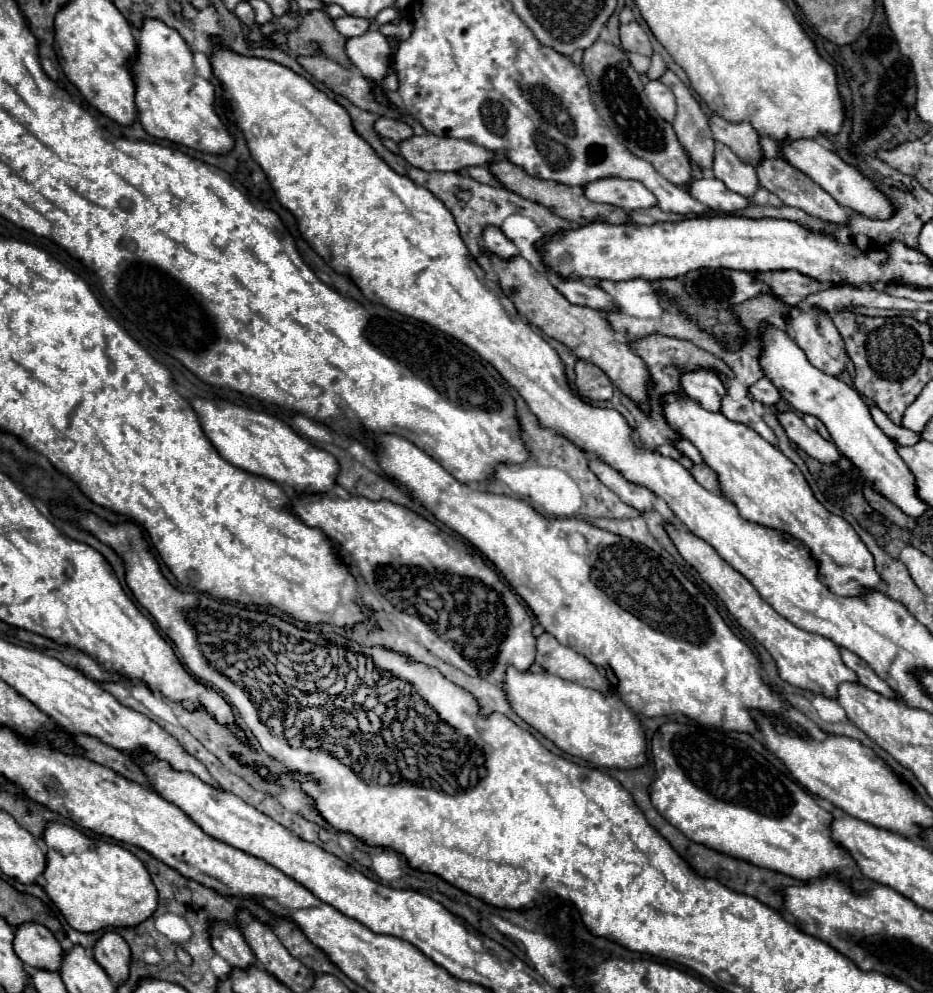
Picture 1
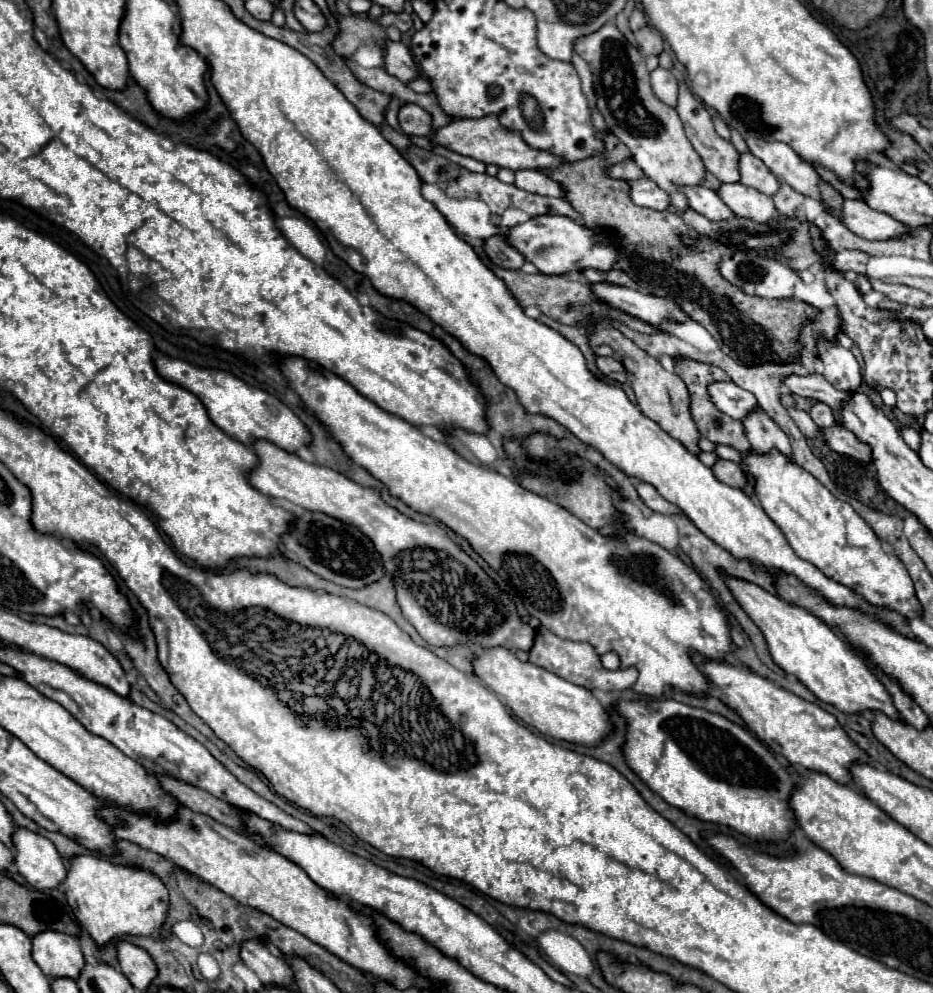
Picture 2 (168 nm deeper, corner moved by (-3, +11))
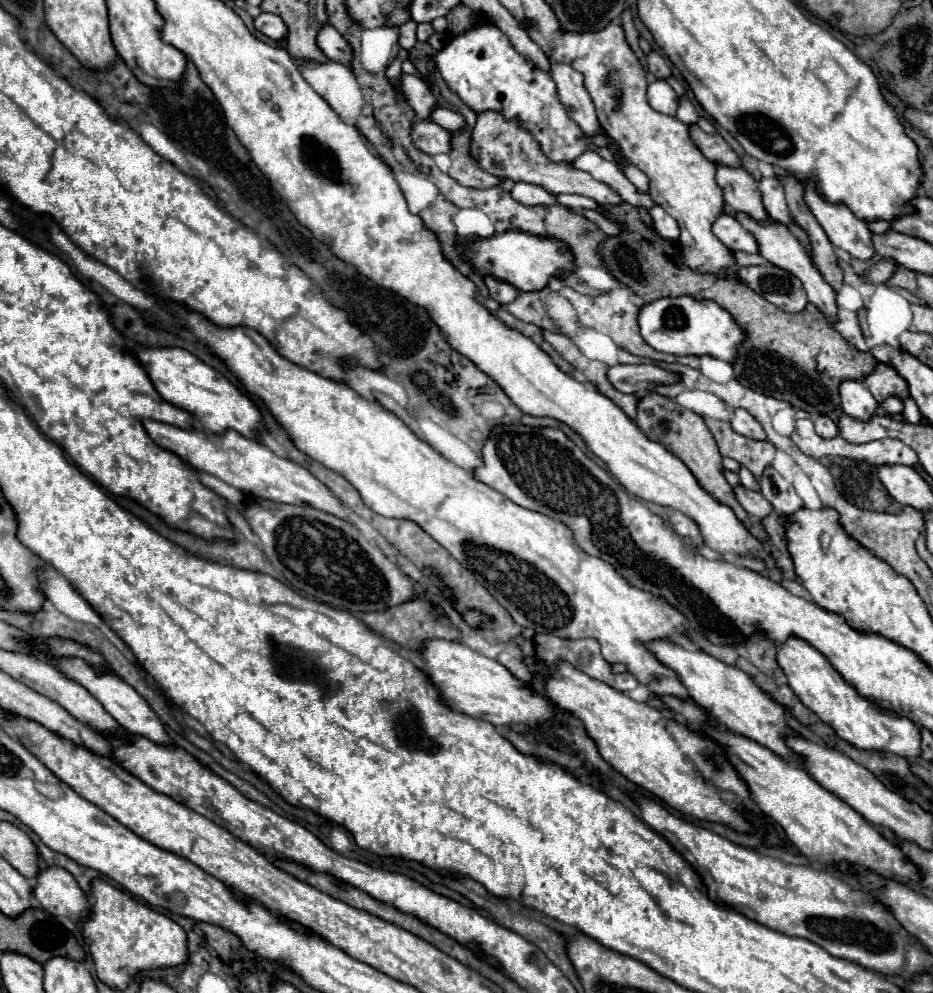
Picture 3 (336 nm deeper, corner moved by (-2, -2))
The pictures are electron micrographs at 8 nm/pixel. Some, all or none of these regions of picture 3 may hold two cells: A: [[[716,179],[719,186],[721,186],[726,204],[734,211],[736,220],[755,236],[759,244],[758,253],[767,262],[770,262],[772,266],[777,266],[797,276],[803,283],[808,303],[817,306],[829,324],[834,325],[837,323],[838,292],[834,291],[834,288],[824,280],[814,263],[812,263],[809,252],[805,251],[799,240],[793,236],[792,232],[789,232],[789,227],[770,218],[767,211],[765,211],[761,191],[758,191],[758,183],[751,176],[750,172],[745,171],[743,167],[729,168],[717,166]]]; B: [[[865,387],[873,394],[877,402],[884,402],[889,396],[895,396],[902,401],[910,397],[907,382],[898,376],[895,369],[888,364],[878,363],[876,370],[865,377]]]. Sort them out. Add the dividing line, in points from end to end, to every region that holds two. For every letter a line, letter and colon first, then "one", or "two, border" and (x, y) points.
A: two, border (734, 214), (736, 212), (745, 213), (758, 223), (774, 221)
B: one

